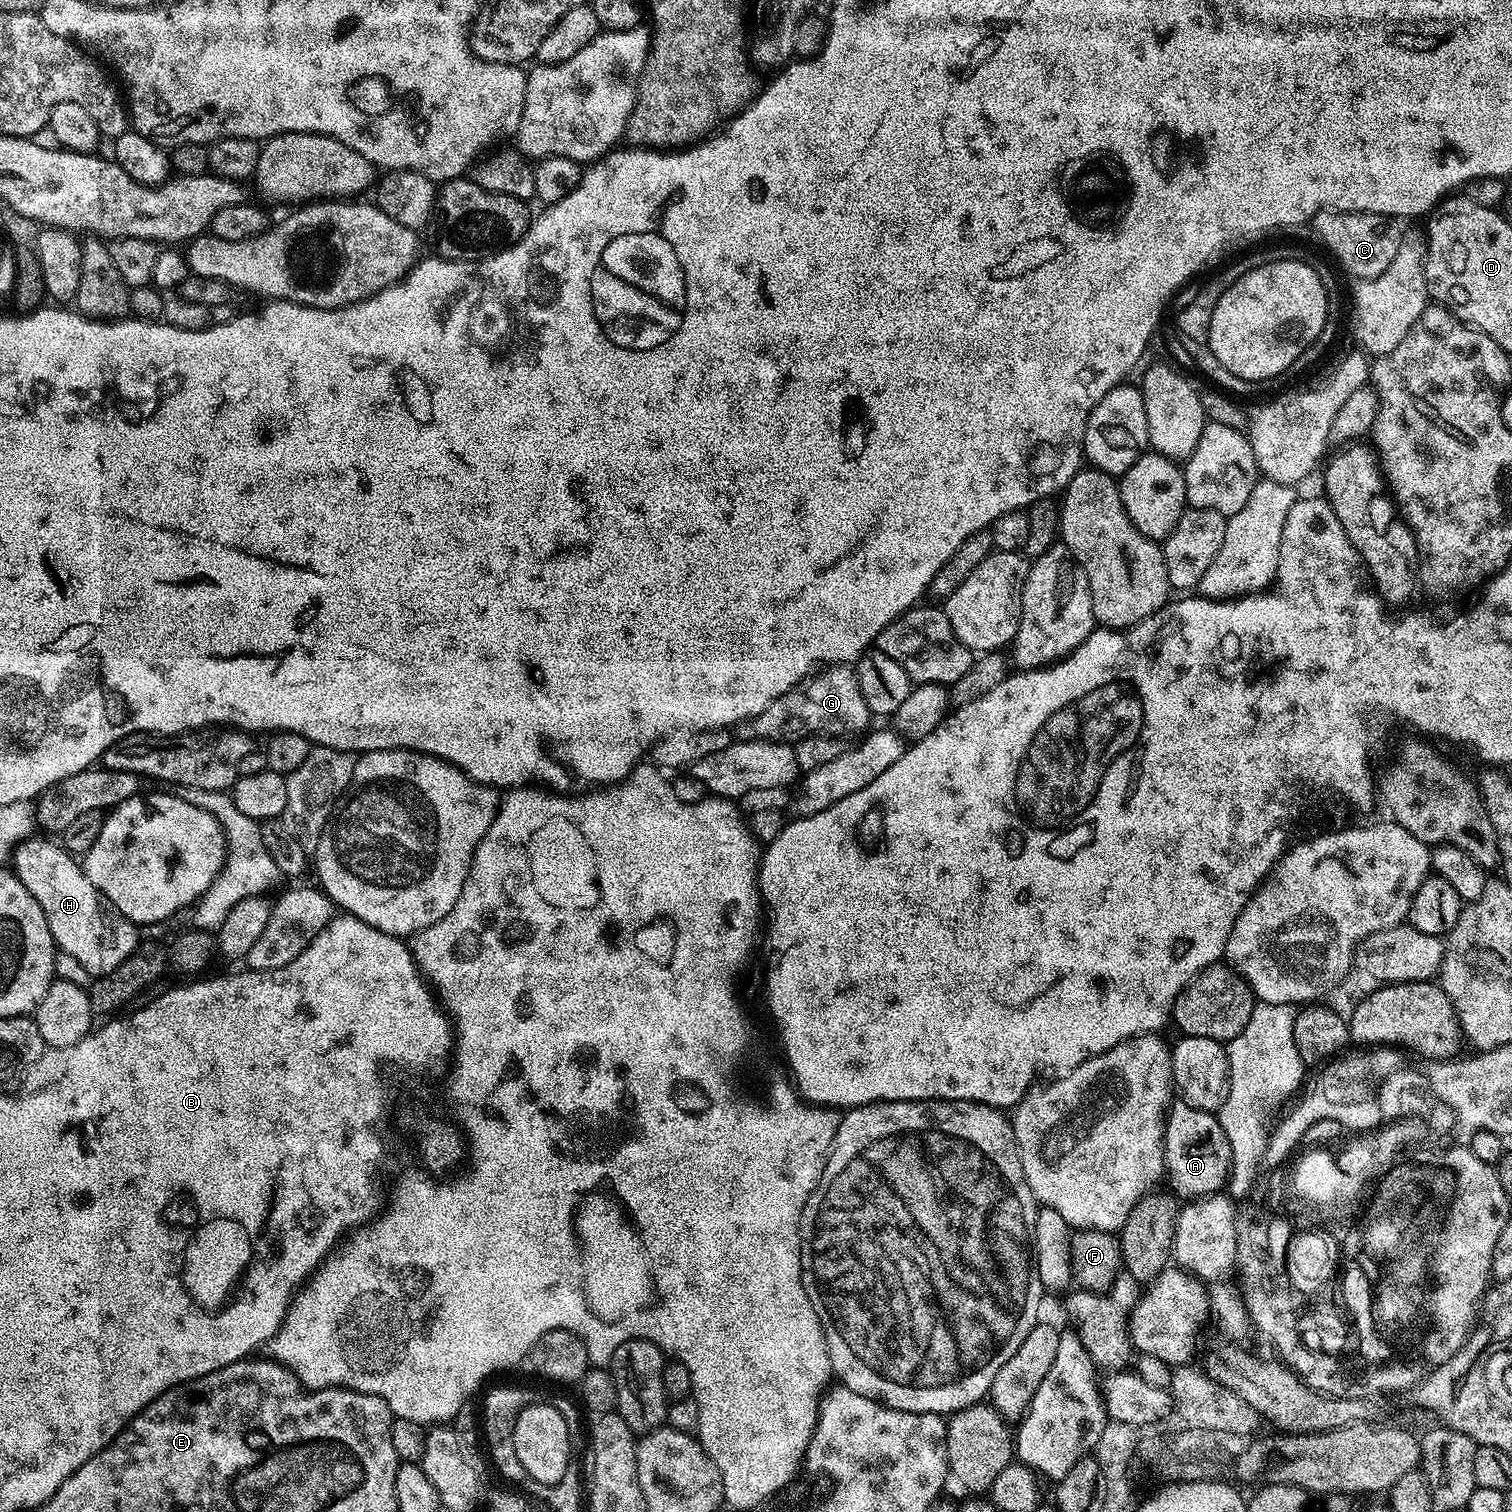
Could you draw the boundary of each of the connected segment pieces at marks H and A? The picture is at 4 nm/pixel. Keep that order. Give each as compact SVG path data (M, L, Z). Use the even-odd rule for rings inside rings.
M29 838L16 847L10 857L16 877L34 894L38 906L46 914L52 940L59 951L70 954L93 976L108 976L114 966L122 966L126 958L141 943L137 925L131 924L125 916L113 908L101 896L99 890L86 878L81 861L67 848L56 844L55 839L36 840Z
M1180 1098L1169 1107L1164 1126L1164 1171L1167 1183L1172 1183L1171 1191L1185 1201L1217 1195L1228 1183L1228 1173L1232 1170L1230 1142L1226 1142L1226 1130L1222 1130L1219 1119L1211 1111L1196 1108Z

